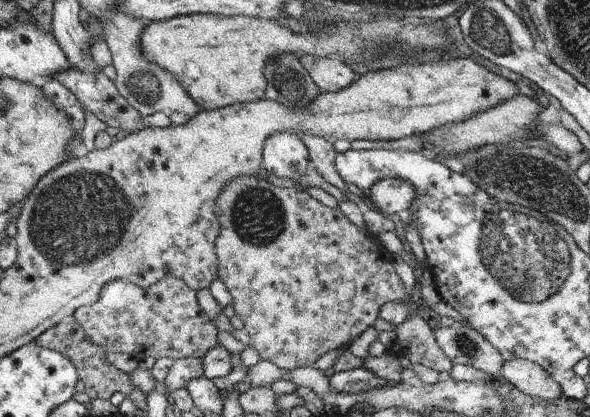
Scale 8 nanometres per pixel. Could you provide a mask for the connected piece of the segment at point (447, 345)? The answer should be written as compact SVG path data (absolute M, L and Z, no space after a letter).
M455 321L449 327L432 322L432 333L441 352L453 364L473 367L490 380L499 379L502 356L481 336L469 327Z

